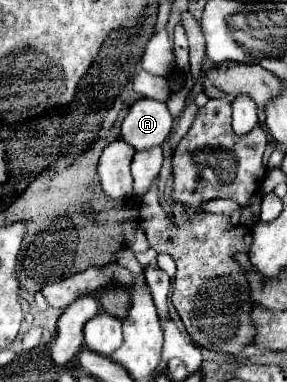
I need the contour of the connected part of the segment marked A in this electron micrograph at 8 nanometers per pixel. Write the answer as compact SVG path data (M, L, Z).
M141 98L129 106L121 124L121 138L135 150L161 146L173 128L173 116L165 102Z

